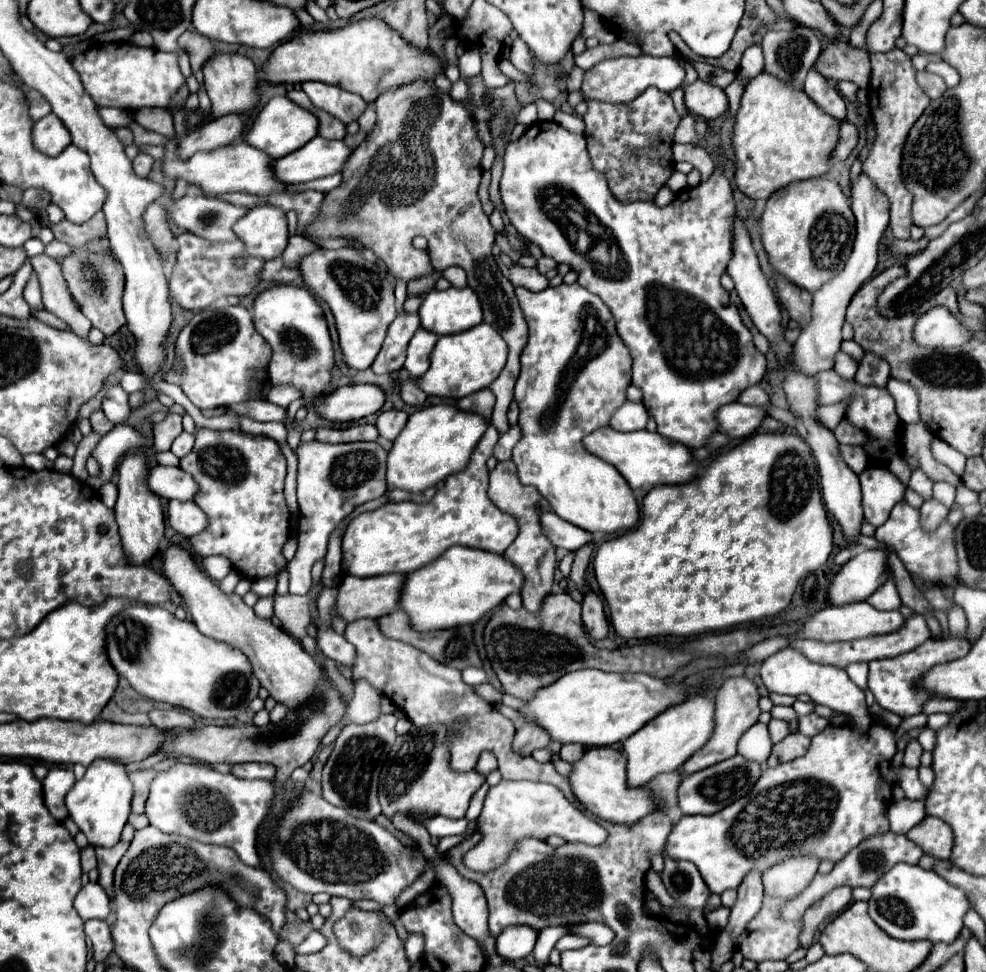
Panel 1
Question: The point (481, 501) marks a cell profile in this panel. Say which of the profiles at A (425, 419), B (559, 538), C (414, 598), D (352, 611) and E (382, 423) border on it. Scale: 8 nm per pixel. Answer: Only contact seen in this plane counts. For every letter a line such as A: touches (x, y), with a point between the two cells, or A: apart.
A: touches (470, 456)
B: apart
C: touches (450, 547)
D: touches (373, 576)
E: apart

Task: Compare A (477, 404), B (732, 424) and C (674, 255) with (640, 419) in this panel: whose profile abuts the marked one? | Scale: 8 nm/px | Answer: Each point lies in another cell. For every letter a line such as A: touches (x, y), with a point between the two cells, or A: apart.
A: apart
B: apart
C: touches (645, 407)

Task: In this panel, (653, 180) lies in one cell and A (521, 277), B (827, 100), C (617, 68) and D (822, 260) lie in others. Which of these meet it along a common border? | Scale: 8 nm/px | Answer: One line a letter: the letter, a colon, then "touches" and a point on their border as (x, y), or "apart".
A: apart
B: apart
C: touches (629, 100)
D: apart

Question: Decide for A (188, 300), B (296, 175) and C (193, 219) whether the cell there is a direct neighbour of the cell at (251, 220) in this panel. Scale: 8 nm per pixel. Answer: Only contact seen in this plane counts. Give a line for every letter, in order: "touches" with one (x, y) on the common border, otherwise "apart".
A: touches (246, 251)
B: apart
C: touches (237, 221)

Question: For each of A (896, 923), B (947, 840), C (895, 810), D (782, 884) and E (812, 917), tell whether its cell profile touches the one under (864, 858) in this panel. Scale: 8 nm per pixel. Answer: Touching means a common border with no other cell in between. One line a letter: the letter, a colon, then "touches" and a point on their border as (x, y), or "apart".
A: touches (891, 868)
B: touches (914, 842)
C: touches (896, 832)
D: touches (807, 886)
E: touches (826, 893)

